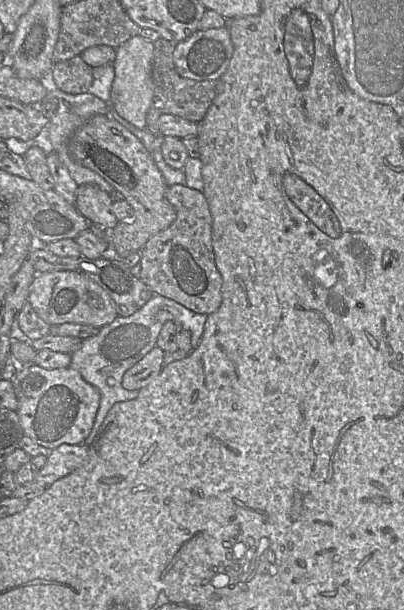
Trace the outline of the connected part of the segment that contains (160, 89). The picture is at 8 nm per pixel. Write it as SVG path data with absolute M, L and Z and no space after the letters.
M160 37L154 43L154 59L152 78L154 96L146 121L147 127L153 134L159 135L157 121L163 114L173 114L192 122L199 123L221 89L220 78L214 80L197 81L182 77L175 69L173 53L176 43Z

